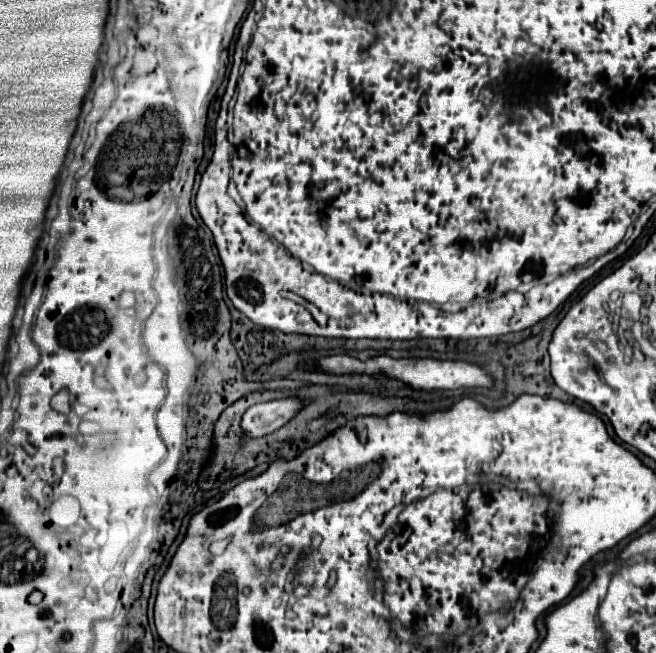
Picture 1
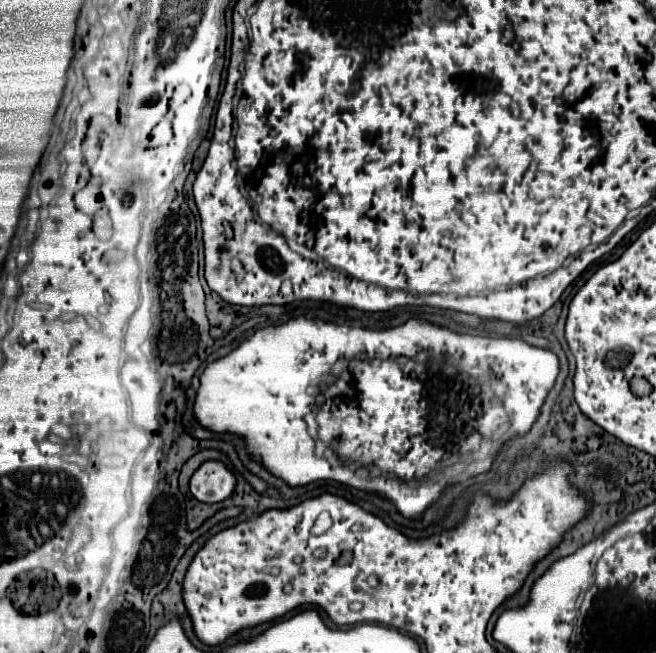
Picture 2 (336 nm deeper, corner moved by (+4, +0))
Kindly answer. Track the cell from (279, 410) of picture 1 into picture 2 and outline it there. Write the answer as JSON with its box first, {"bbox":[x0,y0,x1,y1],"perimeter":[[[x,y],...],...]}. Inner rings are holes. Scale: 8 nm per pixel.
{"bbox":[191,462,235,502],"perimeter":[[[205,462],[191,478],[191,494],[199,502],[221,502],[235,488],[235,476],[221,462]]]}

